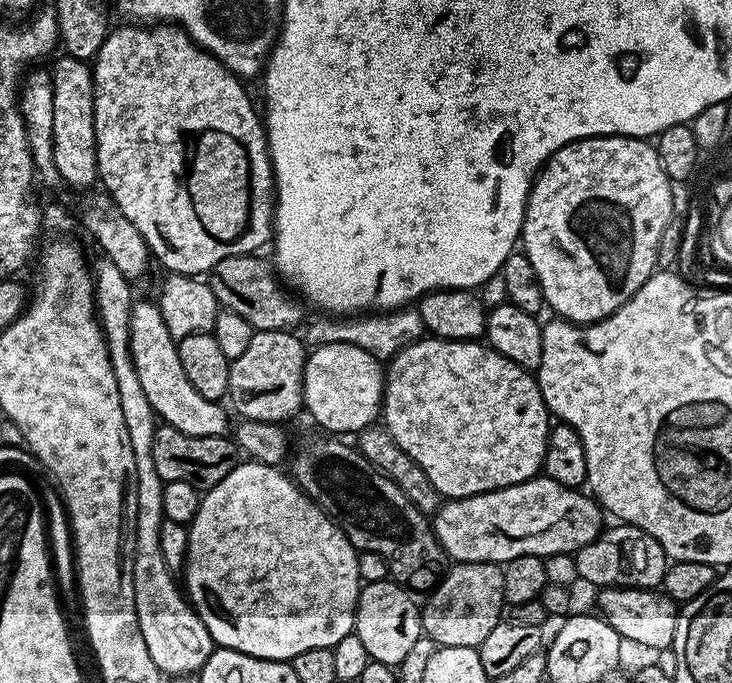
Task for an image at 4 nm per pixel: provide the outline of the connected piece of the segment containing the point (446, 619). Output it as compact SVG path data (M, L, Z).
M456 562L453 568L443 573L440 583L427 593L428 601L420 608L420 627L423 635L428 636L436 645L442 648L450 646L466 646L479 649L482 642L486 642L490 630L502 623L503 614L506 612L504 599L504 569L499 564L470 564Z

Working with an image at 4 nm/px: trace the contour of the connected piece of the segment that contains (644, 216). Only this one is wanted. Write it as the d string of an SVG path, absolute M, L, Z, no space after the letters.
M588 136L584 140L575 140L573 144L562 146L540 169L532 189L528 195L528 205L524 211L524 230L522 233L522 250L530 258L530 266L534 266L534 274L538 274L538 282L542 286L544 303L553 308L557 317L571 320L573 324L593 324L605 320L614 314L635 294L640 287L657 271L656 255L659 239L666 229L668 220L674 215L672 209L673 181L668 179L666 170L662 170L662 162L658 158L655 147L647 139L635 136Z

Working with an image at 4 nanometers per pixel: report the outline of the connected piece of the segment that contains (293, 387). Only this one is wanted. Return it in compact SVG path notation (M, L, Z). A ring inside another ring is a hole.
M253 331L250 346L230 363L227 399L236 407L236 416L280 424L287 422L296 411L301 411L304 408L304 364L307 360L306 345L295 331Z

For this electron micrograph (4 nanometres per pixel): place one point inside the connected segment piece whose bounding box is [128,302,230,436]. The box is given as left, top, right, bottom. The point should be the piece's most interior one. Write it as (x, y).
(176, 403)

